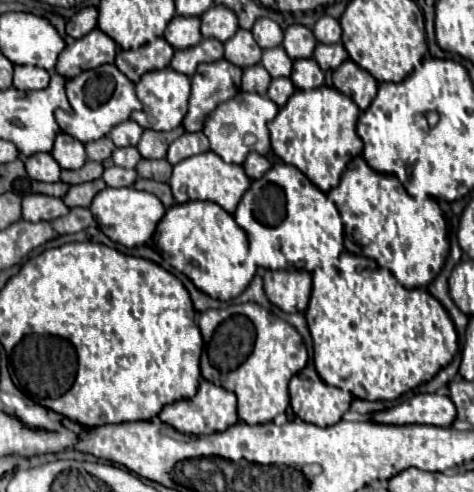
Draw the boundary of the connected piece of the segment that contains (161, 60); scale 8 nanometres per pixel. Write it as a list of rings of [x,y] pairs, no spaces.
[[[157,38],[137,50],[119,50],[115,56],[115,66],[131,82],[137,82],[143,74],[151,70],[167,68],[173,58],[173,52],[175,50],[165,42],[165,38]]]

